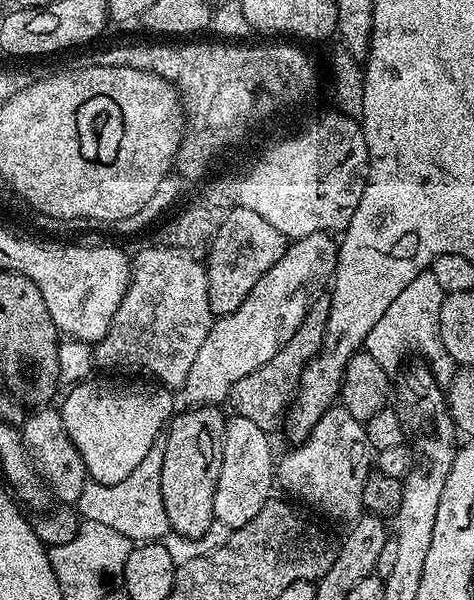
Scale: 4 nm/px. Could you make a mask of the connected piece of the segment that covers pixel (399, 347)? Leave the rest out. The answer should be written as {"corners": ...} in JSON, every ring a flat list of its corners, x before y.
{"corners":[[429,270,423,271,408,285,385,310,381,319,373,326,364,342,364,351,373,356,388,374,393,374,404,365,403,360,411,354,419,354,431,373,442,386,450,385,457,363,441,344,440,312,446,298,445,291]]}

